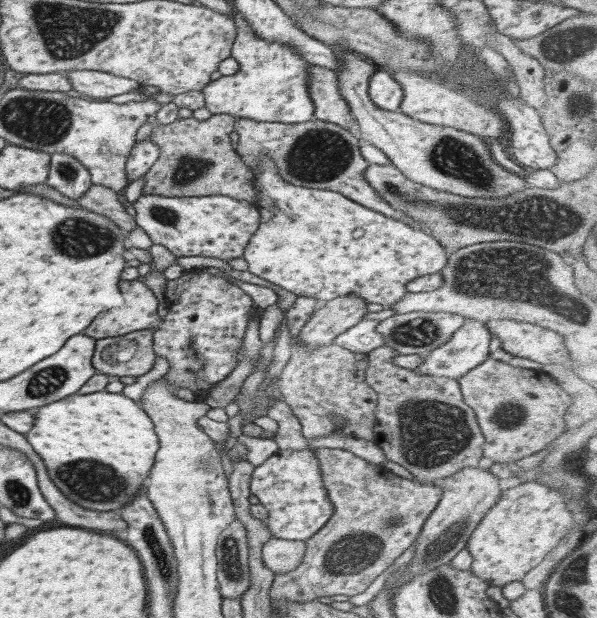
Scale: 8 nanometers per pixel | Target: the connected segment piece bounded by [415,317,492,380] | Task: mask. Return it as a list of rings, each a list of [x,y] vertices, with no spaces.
[[[466,317],[464,325],[452,339],[424,356],[425,361],[415,368],[416,371],[420,371],[422,375],[459,380],[490,358],[491,333],[485,328],[485,324],[485,321]]]

